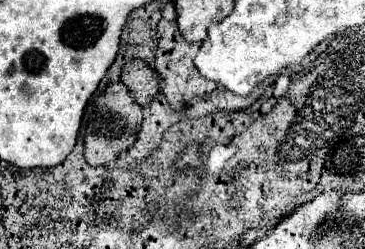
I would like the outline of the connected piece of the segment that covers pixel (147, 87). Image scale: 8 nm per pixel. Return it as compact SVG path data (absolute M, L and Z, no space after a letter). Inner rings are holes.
M144 59L126 61L120 79L124 85L128 85L134 101L140 107L148 107L152 97L160 91L160 77Z

